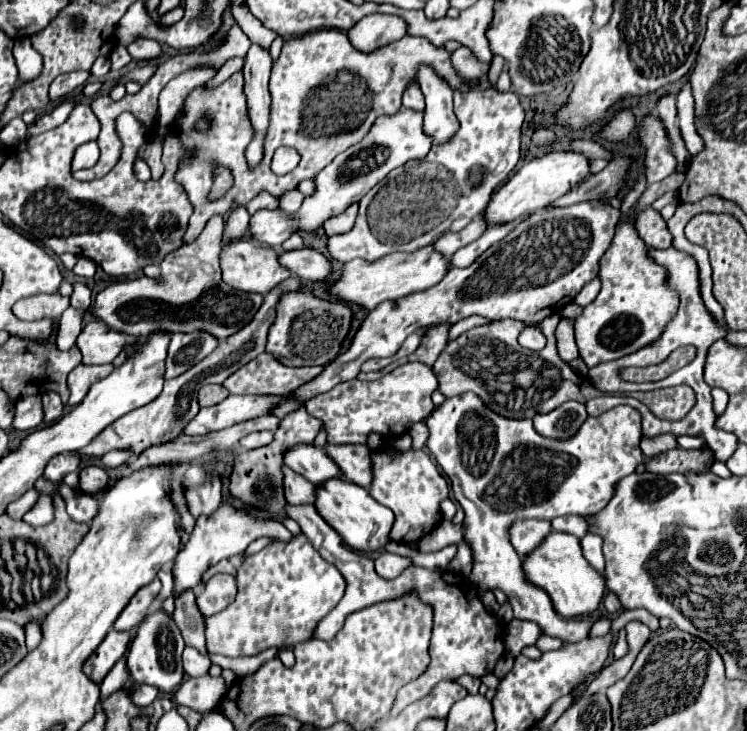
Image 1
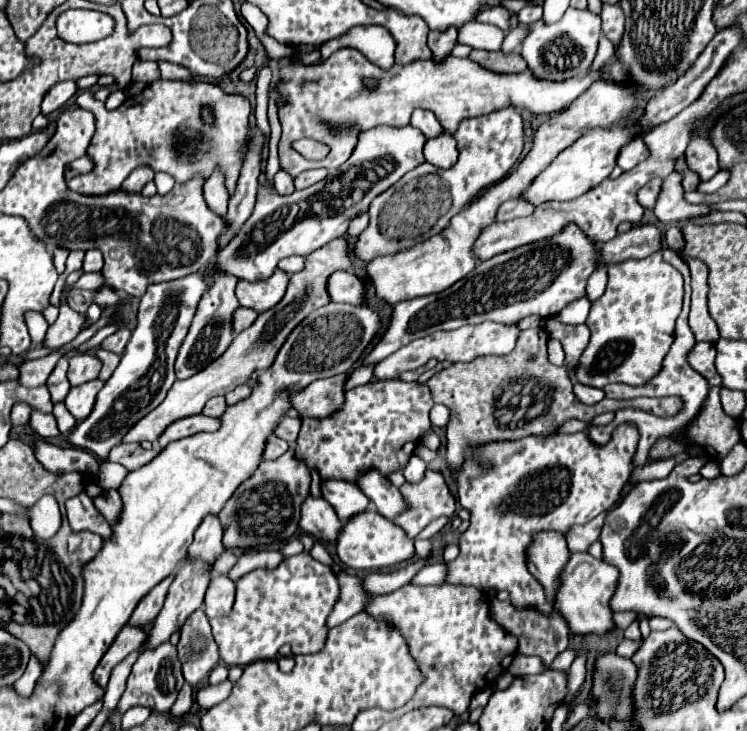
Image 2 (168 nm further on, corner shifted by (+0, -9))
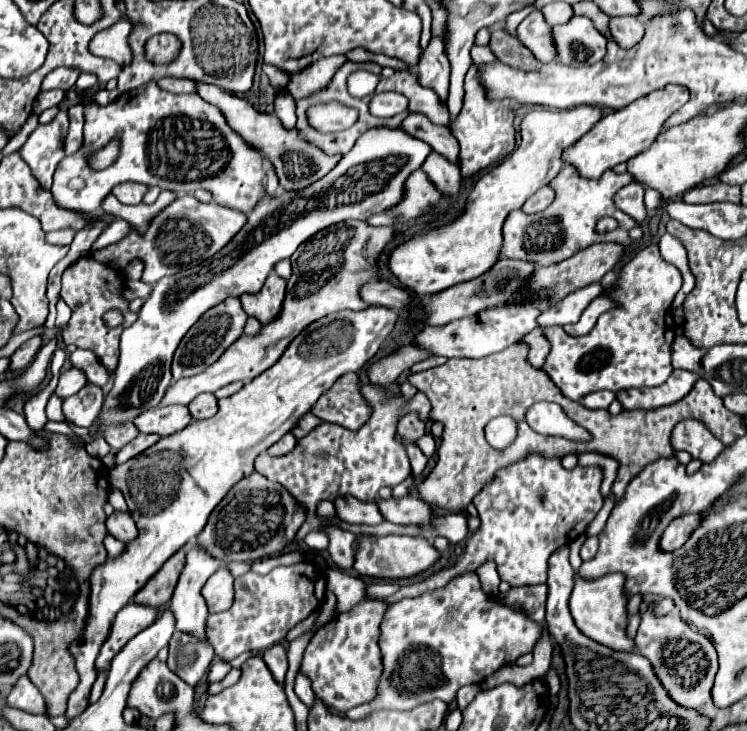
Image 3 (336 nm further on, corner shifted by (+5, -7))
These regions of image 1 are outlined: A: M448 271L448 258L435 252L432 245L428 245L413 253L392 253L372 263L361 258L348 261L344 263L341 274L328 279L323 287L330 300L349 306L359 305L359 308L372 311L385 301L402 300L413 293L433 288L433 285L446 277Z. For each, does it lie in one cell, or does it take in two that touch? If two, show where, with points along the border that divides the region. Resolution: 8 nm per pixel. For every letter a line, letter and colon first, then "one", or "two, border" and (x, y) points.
A: one

